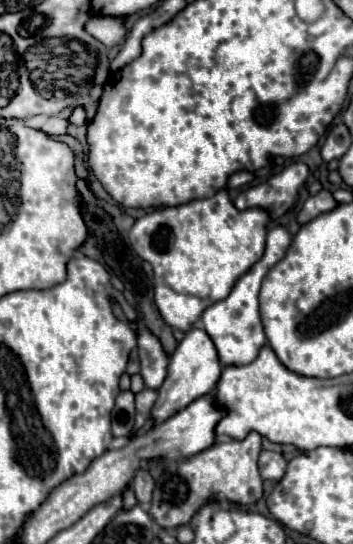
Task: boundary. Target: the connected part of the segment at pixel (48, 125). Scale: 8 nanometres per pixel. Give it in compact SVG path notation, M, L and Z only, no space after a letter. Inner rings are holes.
M52 117L40 129L44 133L48 133L48 135L60 135L60 133L64 133L68 129L68 123L64 119L60 119L60 117Z

